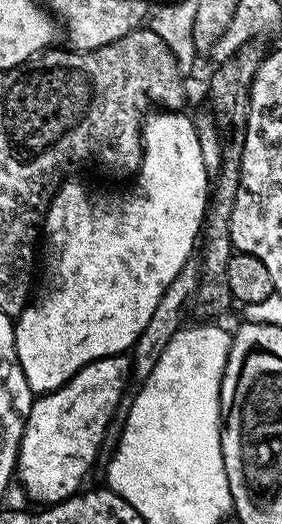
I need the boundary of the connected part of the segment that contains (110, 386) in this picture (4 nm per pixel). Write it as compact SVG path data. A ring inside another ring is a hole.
M127 355L107 356L90 362L52 393L35 397L30 414L24 424L17 456L16 476L27 494L41 504L51 506L75 495L82 487L92 464L95 462L112 416L122 400L128 380L131 381L132 361Z

